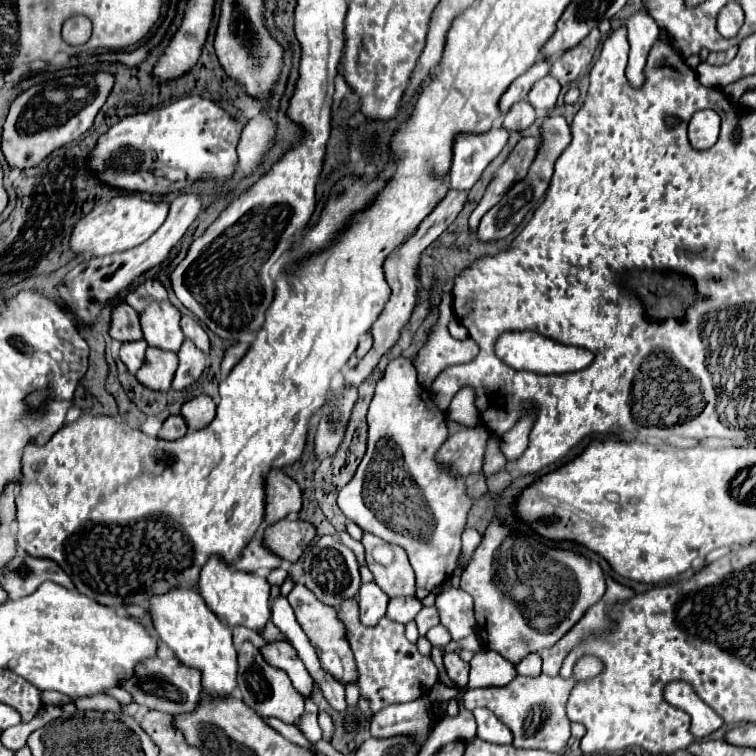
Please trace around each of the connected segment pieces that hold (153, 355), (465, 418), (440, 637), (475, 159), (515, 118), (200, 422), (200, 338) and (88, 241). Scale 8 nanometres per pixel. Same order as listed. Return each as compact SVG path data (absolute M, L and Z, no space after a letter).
M148 348L146 362L138 370L136 378L142 386L146 386L150 390L166 392L166 390L170 390L176 368L178 368L178 356L176 354L156 350L156 348Z
M462 386L450 408L448 408L448 418L450 420L456 420L456 422L462 422L464 426L476 426L480 422L480 414L478 414L478 408L474 404L476 396L474 396L474 388L470 386Z
M438 624L438 626L430 628L430 630L428 630L428 634L426 634L426 638L432 642L432 646L438 646L438 648L448 646L448 642L452 640L452 638L450 638L450 634L448 634L448 630L444 630L444 626L442 626L442 624Z
M494 126L480 134L458 134L452 144L450 182L454 190L470 190L484 168L502 152L508 132Z
M518 102L516 106L512 106L512 110L504 116L502 126L506 130L526 130L528 126L532 126L532 122L536 120L536 112L530 106L530 102Z
M204 394L188 400L182 406L182 416L184 416L190 430L198 430L198 428L208 426L214 420L214 414L216 414L216 404L210 396L204 396Z
M182 316L180 326L182 326L184 336L190 338L192 342L196 342L196 346L198 346L200 350L204 350L204 352L210 350L210 346L208 346L208 334L204 332L204 328L202 328L192 316Z
M122 194L112 198L106 204L98 204L90 214L82 216L72 230L70 250L76 254L90 252L92 256L106 256L114 252L130 250L142 242L146 242L158 226L162 226L168 216L166 202L146 202L140 194Z

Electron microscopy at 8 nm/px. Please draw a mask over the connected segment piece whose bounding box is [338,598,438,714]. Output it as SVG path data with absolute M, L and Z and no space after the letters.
M356 598L342 600L338 618L346 626L346 638L356 658L360 696L368 700L372 714L392 702L410 702L412 698L420 698L428 694L430 688L438 682L438 668L430 656L422 656L416 644L406 640L404 624L384 616L376 626L364 626L360 622Z

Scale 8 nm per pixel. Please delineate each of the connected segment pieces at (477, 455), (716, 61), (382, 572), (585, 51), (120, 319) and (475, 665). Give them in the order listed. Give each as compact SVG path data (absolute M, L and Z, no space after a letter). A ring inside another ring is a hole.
M484 426L464 428L442 444L436 458L438 462L456 468L464 476L468 476L470 472L482 472L486 440L488 440L488 430Z
M736 46L734 48L730 48L728 52L714 52L714 54L708 54L708 64L712 64L712 66L720 66L720 64L726 64L726 62L730 62L734 56L736 56Z
M364 532L362 544L366 548L366 566L372 570L376 584L388 592L390 598L394 596L414 596L416 584L414 584L414 570L408 562L408 556L402 546L398 544L388 544L382 538ZM376 548L388 548L392 558L388 564L382 564L376 560L374 550Z
M592 30L592 34L588 34L588 38L584 38L584 42L580 42L580 46L574 46L572 50L568 50L568 54L560 54L560 58L556 58L556 62L552 62L550 74L554 78L558 78L558 82L562 86L572 84L582 72L586 72L592 64L592 56L596 52L600 44L600 30Z
M118 302L112 312L114 312L112 324L110 324L110 332L108 332L112 340L118 340L118 342L142 340L138 314L126 302Z
M480 648L470 660L470 682L468 688L480 686L506 686L516 676L514 664L502 658L498 652Z

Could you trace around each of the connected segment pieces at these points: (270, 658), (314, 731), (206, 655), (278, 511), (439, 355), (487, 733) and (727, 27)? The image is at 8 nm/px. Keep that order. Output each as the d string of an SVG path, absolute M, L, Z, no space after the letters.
M274 640L274 642L266 642L262 646L262 656L266 658L268 664L284 670L288 674L288 678L292 680L294 688L306 698L312 696L312 676L308 674L308 670L304 670L304 664L300 662L296 650L292 648L290 642L286 640Z
M302 714L298 728L310 742L318 742L322 738L322 730L318 724L318 714Z
M176 586L166 594L150 596L148 614L160 640L168 644L180 662L196 666L202 672L202 692L212 696L228 696L236 686L238 662L232 644L232 628L228 628L202 600L200 592L186 586Z
M272 470L266 478L266 522L274 524L290 512L302 510L302 490L282 470Z
M444 296L440 302L440 320L434 326L426 346L420 350L420 354L412 360L412 364L418 370L418 382L424 388L430 388L436 376L454 364L470 362L478 356L480 348L472 338L456 340L448 332L448 322L454 318L452 310L452 296Z
M476 708L474 718L478 724L478 738L492 744L512 744L512 732L488 710L488 708Z
M735 1L728 3L717 18L717 30L727 39L736 36L742 24L744 24L744 10Z

